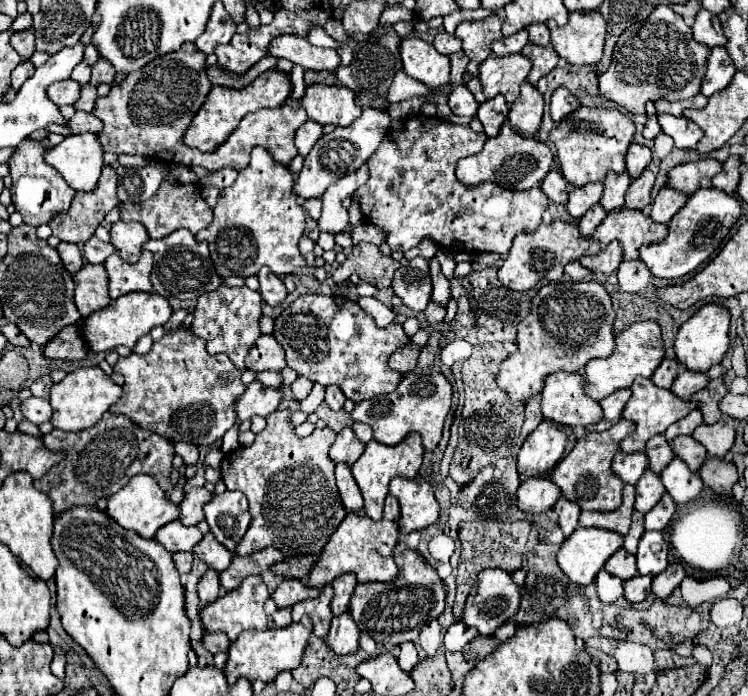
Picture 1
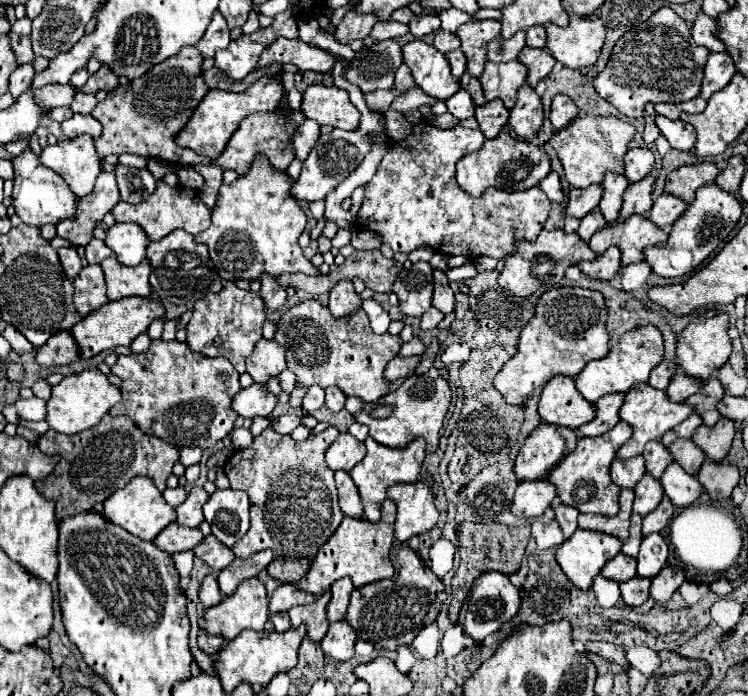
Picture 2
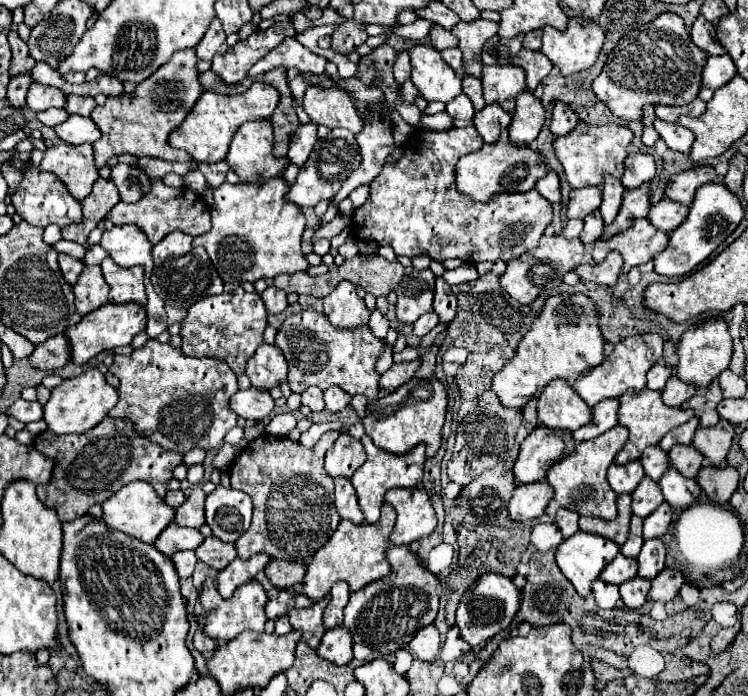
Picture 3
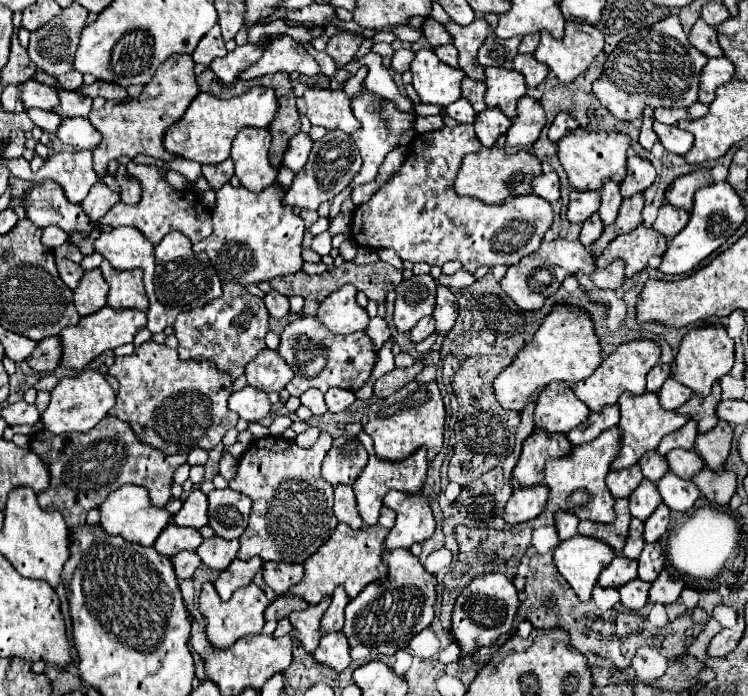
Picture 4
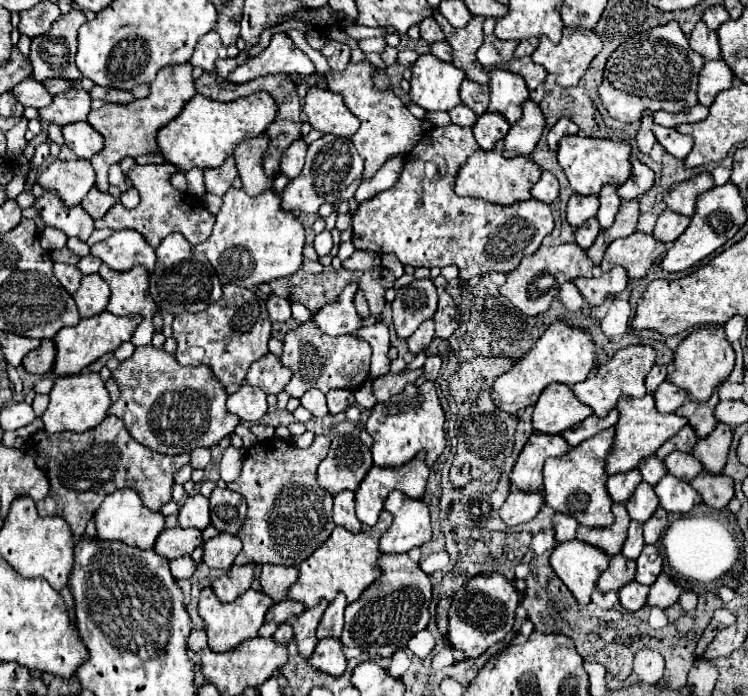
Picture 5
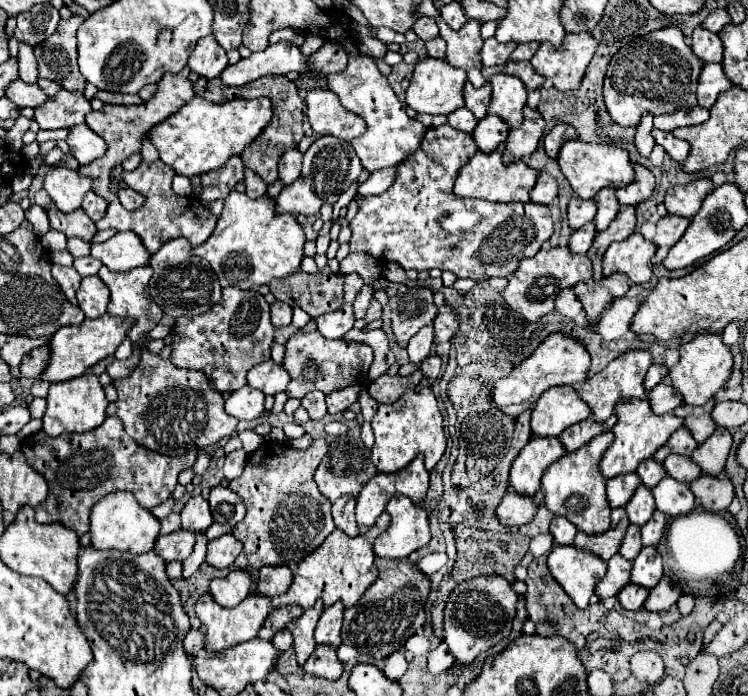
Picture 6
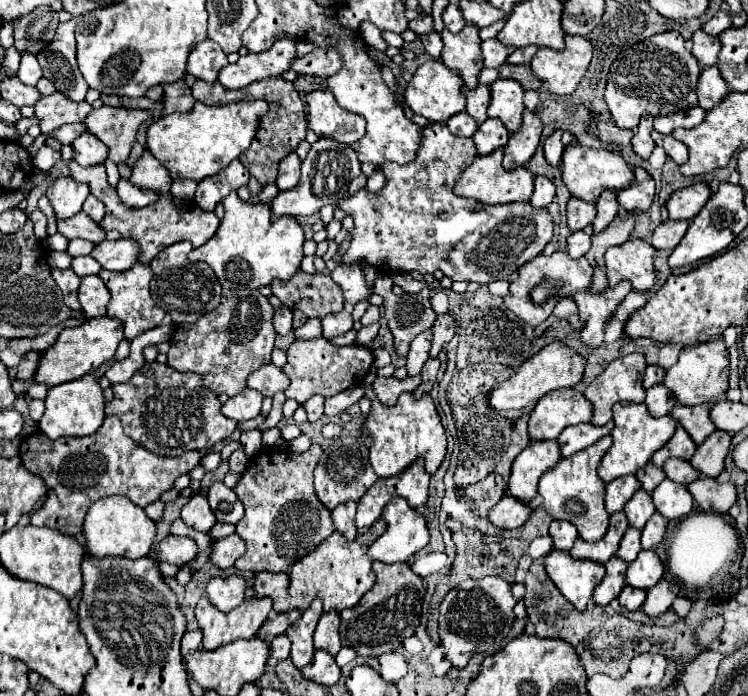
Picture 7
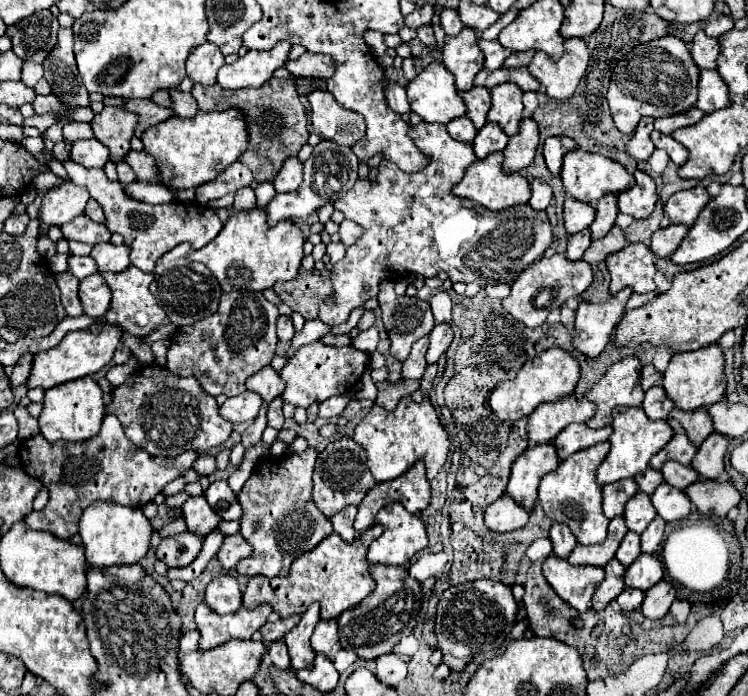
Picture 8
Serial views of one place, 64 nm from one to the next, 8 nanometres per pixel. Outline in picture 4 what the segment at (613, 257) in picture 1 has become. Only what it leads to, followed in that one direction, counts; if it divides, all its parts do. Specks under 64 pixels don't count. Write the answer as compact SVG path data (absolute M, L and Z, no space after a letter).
M614 260L608 268L594 270L592 274L578 272L576 278L584 290L592 290L592 288L618 290L624 282L624 260Z

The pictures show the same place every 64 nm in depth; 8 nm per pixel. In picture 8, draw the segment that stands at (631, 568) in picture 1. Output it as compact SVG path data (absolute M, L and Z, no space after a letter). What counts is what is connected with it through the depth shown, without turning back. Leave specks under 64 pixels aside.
M612 558L606 564L604 570L606 570L606 578L604 578L604 582L598 586L598 590L592 596L592 608L594 610L606 608L624 590L624 572L626 572L626 566L620 564L616 558Z

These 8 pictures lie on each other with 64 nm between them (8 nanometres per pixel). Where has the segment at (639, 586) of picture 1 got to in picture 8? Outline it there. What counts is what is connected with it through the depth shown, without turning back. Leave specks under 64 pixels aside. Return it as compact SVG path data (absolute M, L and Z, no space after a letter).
M624 588L622 594L620 594L616 600L618 600L618 604L620 604L620 608L622 608L624 612L630 612L630 610L640 608L640 604L642 604L642 600L644 600L644 592L640 592L640 590L636 590L636 588Z

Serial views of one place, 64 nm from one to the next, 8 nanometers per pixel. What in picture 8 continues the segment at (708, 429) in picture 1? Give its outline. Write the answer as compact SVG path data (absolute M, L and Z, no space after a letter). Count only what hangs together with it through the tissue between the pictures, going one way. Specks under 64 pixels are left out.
M712 432L698 448L698 452L692 460L692 468L700 476L704 476L708 480L716 480L724 472L726 450L728 450L728 438L724 434Z

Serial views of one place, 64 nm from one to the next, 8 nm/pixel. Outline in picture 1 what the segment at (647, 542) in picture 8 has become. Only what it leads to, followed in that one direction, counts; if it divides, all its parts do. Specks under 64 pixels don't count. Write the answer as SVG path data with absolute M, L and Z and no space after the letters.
M664 494L662 500L650 512L646 512L646 520L644 520L646 530L664 530L668 526L668 522L672 520L674 510L676 510L676 504L674 504L672 496Z

